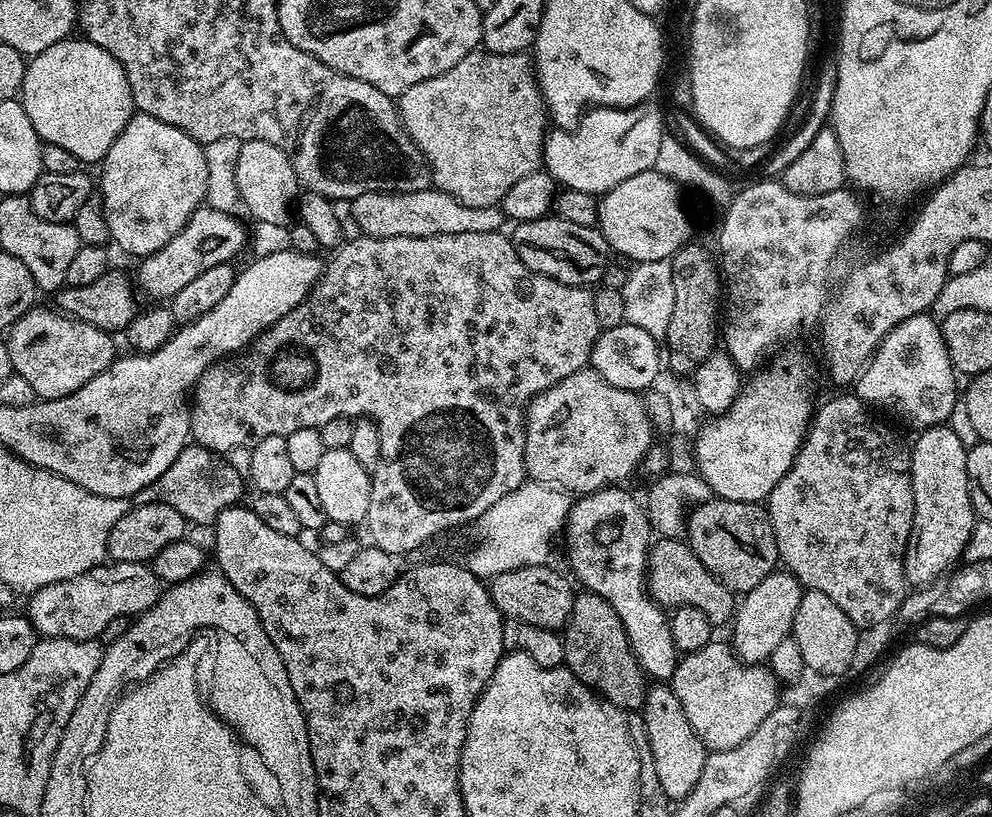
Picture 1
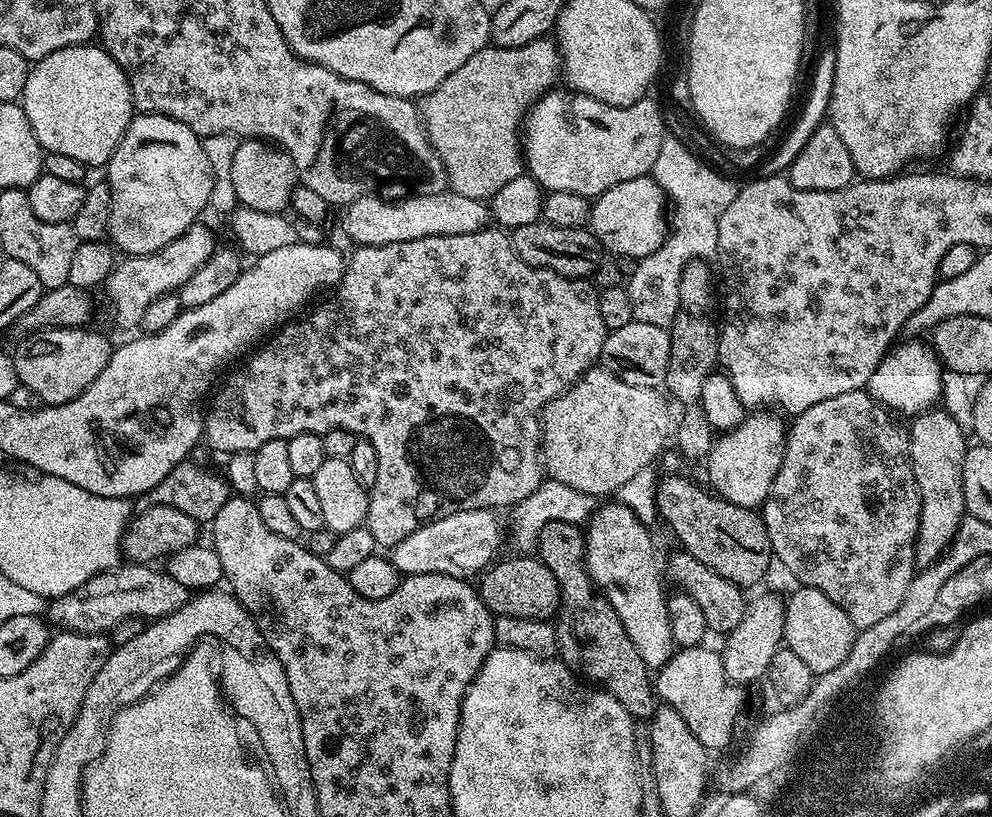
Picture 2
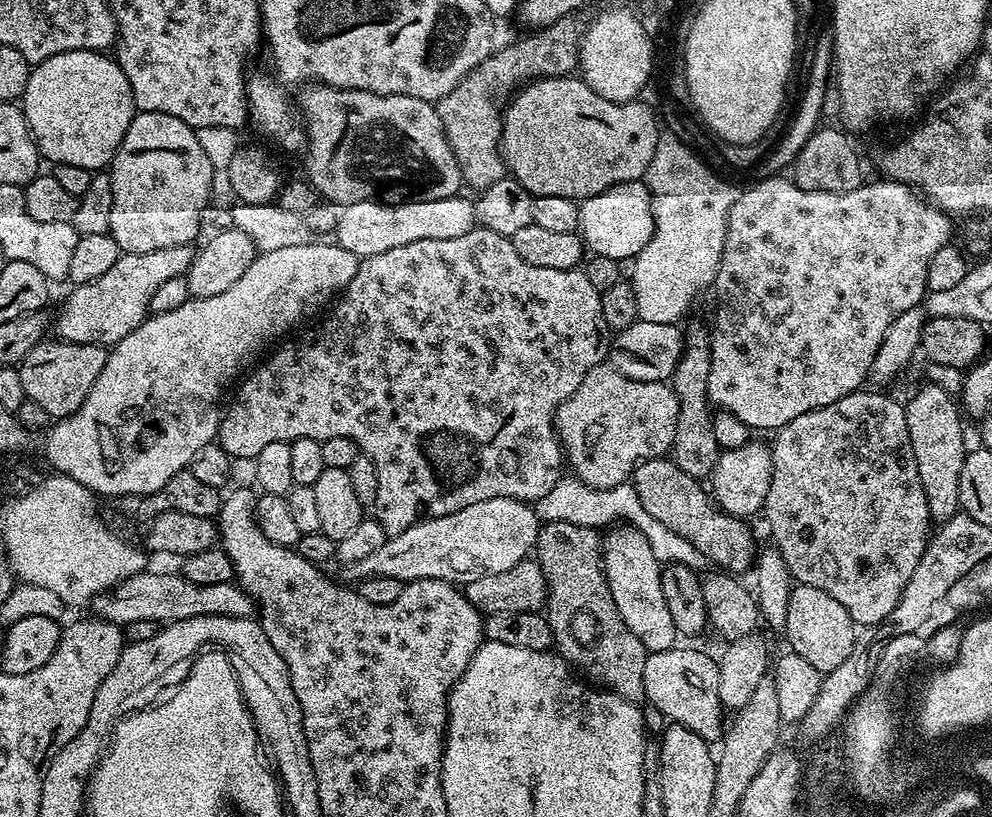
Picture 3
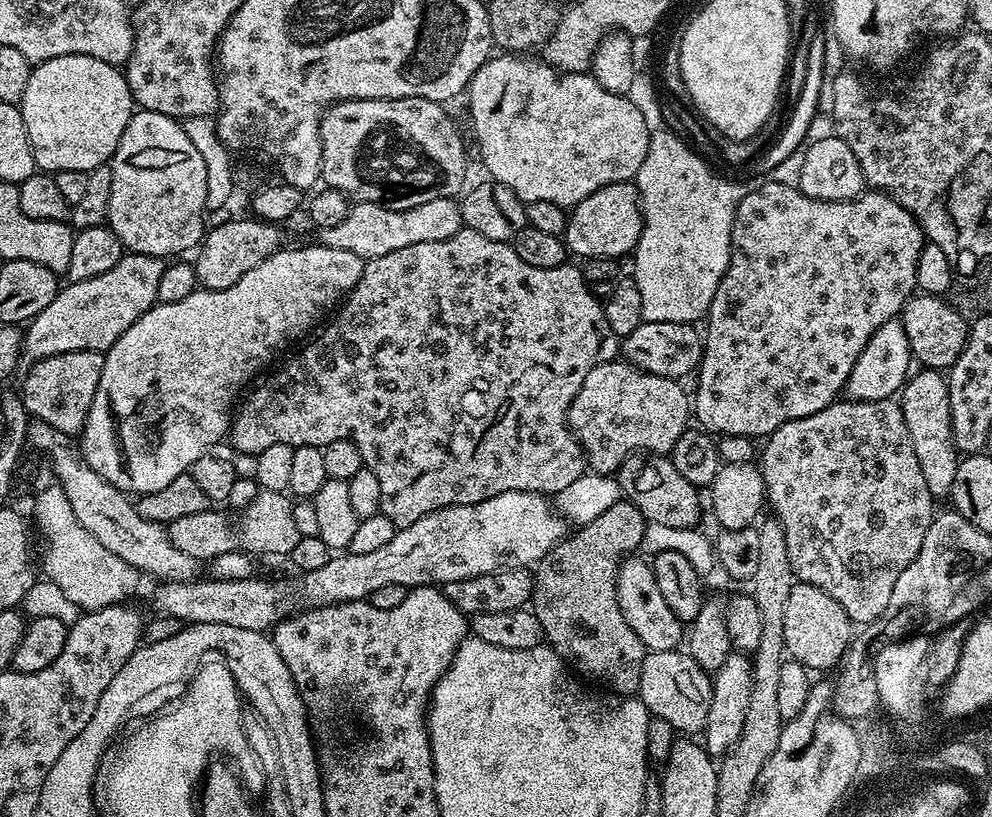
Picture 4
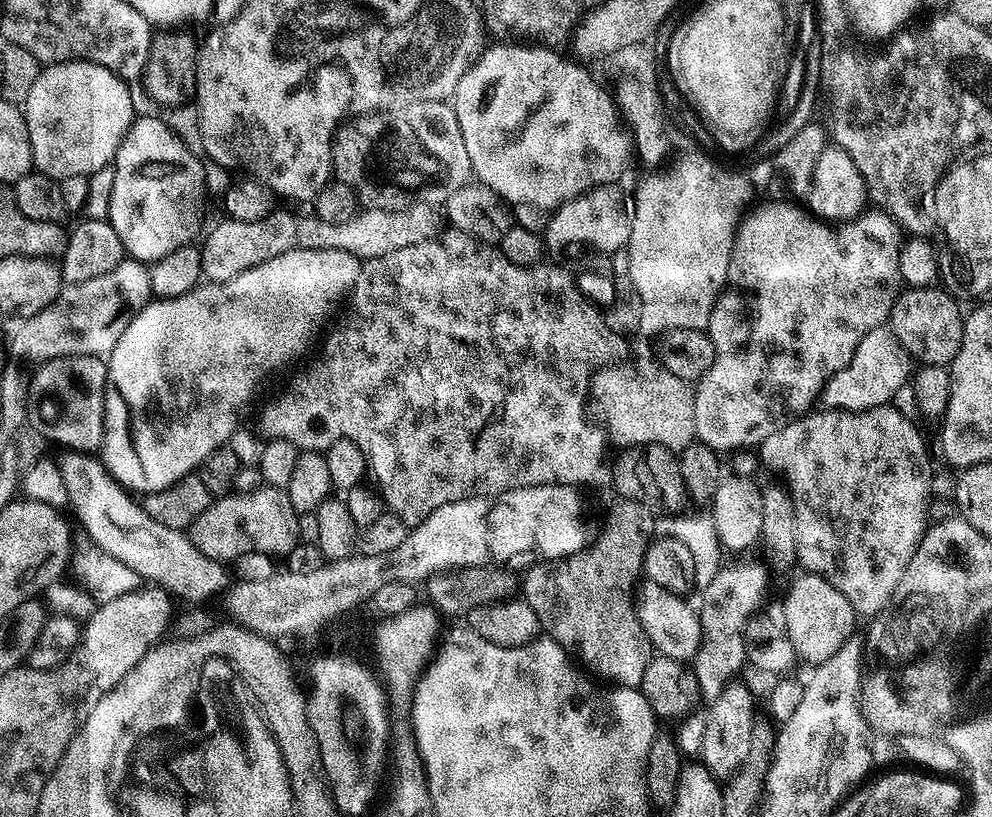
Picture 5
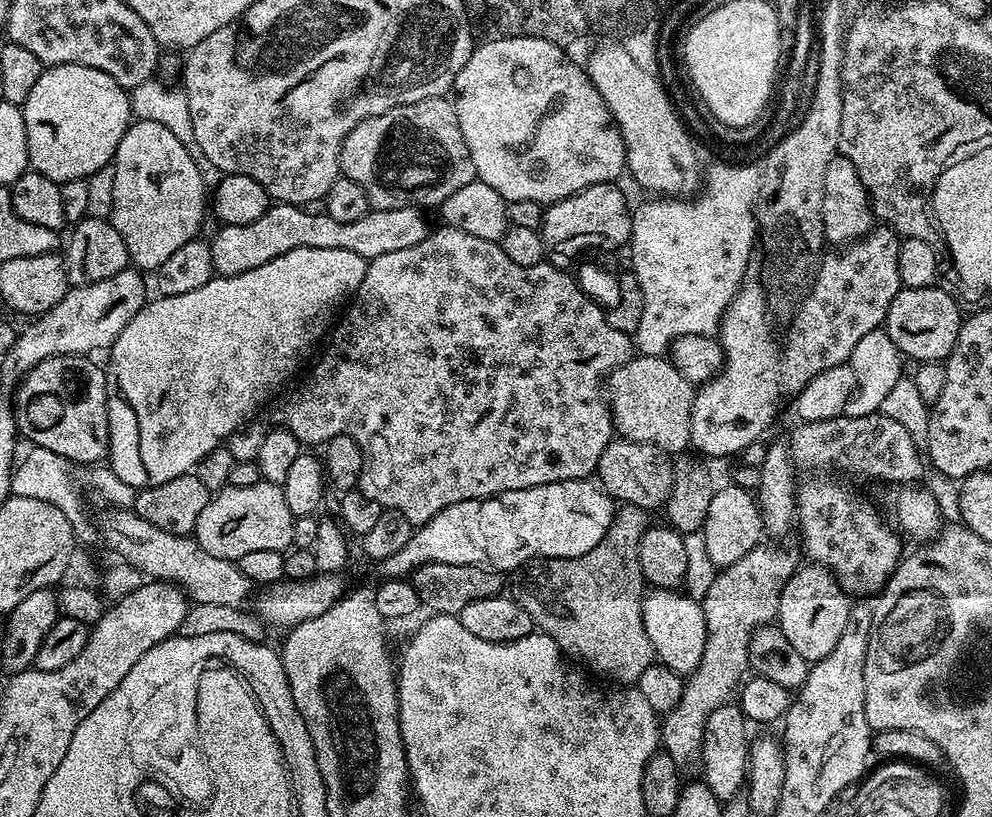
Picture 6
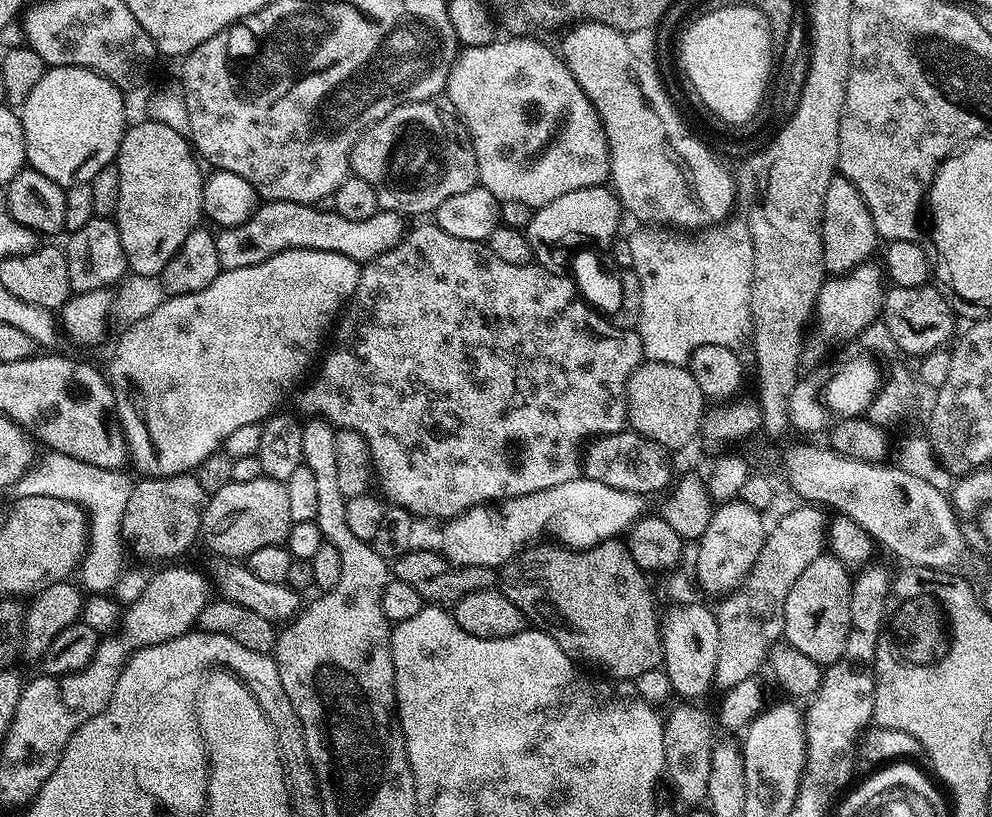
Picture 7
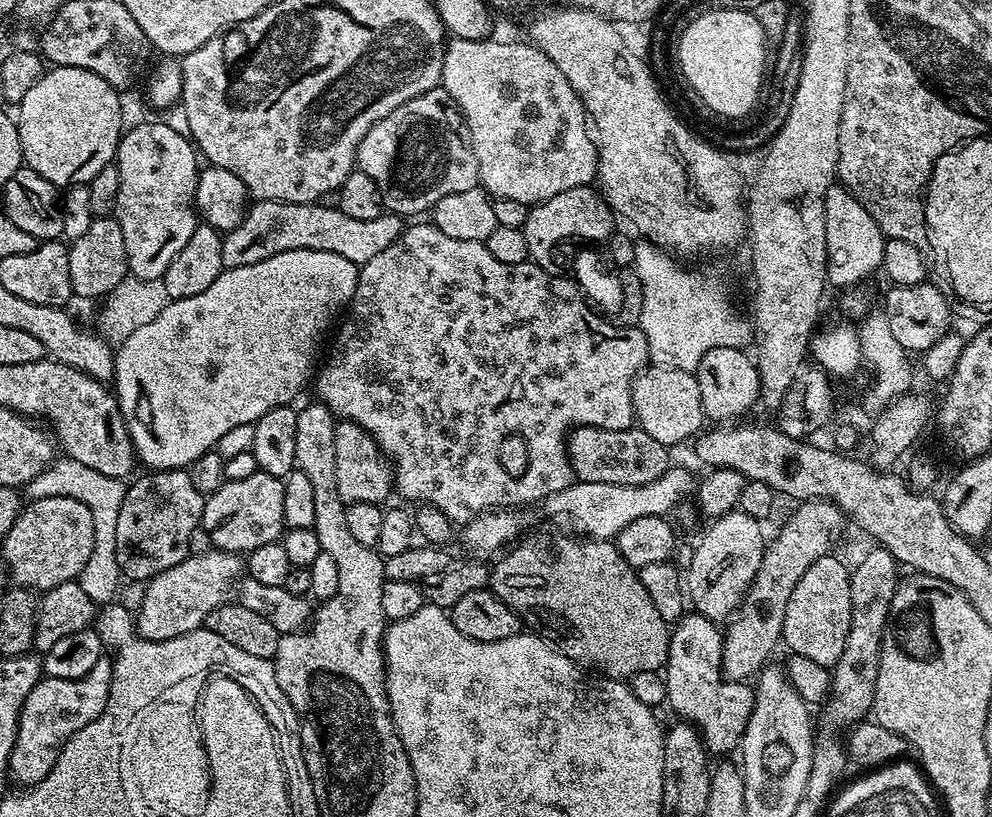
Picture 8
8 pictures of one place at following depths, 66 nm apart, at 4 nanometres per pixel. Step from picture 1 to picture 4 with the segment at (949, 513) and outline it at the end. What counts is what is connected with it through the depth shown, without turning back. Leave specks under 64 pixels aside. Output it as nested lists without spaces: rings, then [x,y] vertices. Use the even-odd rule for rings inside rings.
[[[921,367],[916,371],[909,375],[904,387],[900,389],[898,403],[902,418],[906,418],[906,426],[914,442],[914,454],[918,454],[918,466],[922,466],[930,494],[933,498],[948,498],[952,494],[954,474],[960,465],[956,443],[952,440],[948,378],[943,371],[934,368]]]

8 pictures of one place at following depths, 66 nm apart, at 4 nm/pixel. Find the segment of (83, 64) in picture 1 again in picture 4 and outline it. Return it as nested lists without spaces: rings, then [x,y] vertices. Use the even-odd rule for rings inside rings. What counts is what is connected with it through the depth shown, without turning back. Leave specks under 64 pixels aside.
[[[89,56],[50,58],[33,67],[26,90],[28,92],[22,94],[18,107],[39,171],[55,174],[62,170],[82,170],[90,173],[98,166],[111,161],[122,138],[122,130],[126,130],[134,111],[128,77],[117,65],[107,64]]]

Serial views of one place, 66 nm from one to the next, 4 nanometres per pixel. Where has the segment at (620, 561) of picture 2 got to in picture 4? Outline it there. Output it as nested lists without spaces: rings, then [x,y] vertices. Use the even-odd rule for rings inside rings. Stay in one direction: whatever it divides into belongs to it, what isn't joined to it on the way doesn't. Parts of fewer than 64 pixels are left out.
[[[632,554],[621,563],[620,573],[616,579],[618,590],[618,606],[634,634],[644,643],[649,652],[671,652],[679,649],[686,628],[674,610],[666,606],[662,594],[658,591],[658,582],[654,578],[654,570],[647,559],[639,560],[639,555]]]

